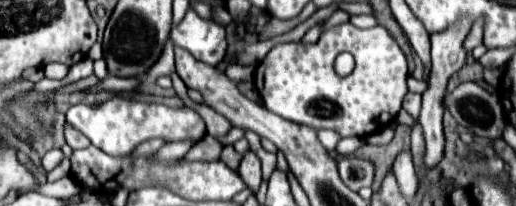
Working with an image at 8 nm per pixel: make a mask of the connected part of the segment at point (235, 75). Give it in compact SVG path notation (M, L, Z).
M240 64L228 66L228 68L226 68L226 76L228 76L232 82L252 80L252 76L254 76L254 66L240 66Z

